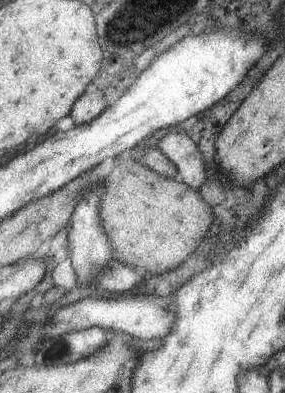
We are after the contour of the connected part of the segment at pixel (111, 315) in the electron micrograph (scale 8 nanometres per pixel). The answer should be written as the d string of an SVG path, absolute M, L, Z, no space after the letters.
M128 295L127 298L118 296L114 299L98 299L95 296L86 297L82 301L72 303L67 307L62 307L51 320L51 323L43 328L42 338L52 338L58 334L71 333L89 329L92 327L102 327L108 332L124 332L130 336L136 336L146 342L153 338L165 339L175 325L177 314L168 306L160 304L161 296L154 295Z

